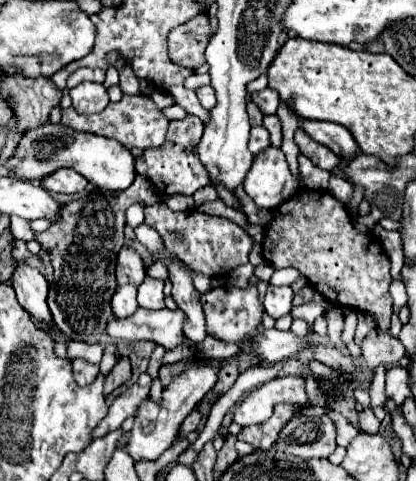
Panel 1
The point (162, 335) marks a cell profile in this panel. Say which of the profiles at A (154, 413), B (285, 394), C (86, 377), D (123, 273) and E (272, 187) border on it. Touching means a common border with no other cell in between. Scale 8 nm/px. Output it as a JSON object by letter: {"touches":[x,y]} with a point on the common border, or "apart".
{"A":"apart","B":"apart","C":"apart","D":"apart","E":"apart"}

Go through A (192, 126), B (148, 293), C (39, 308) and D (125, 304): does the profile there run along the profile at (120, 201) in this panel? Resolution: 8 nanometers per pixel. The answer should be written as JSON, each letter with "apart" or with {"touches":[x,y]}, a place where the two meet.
{"A":{"touches":[156,189]},"B":"apart","C":{"touches":[48,305]},"D":{"touches":[111,304]}}

